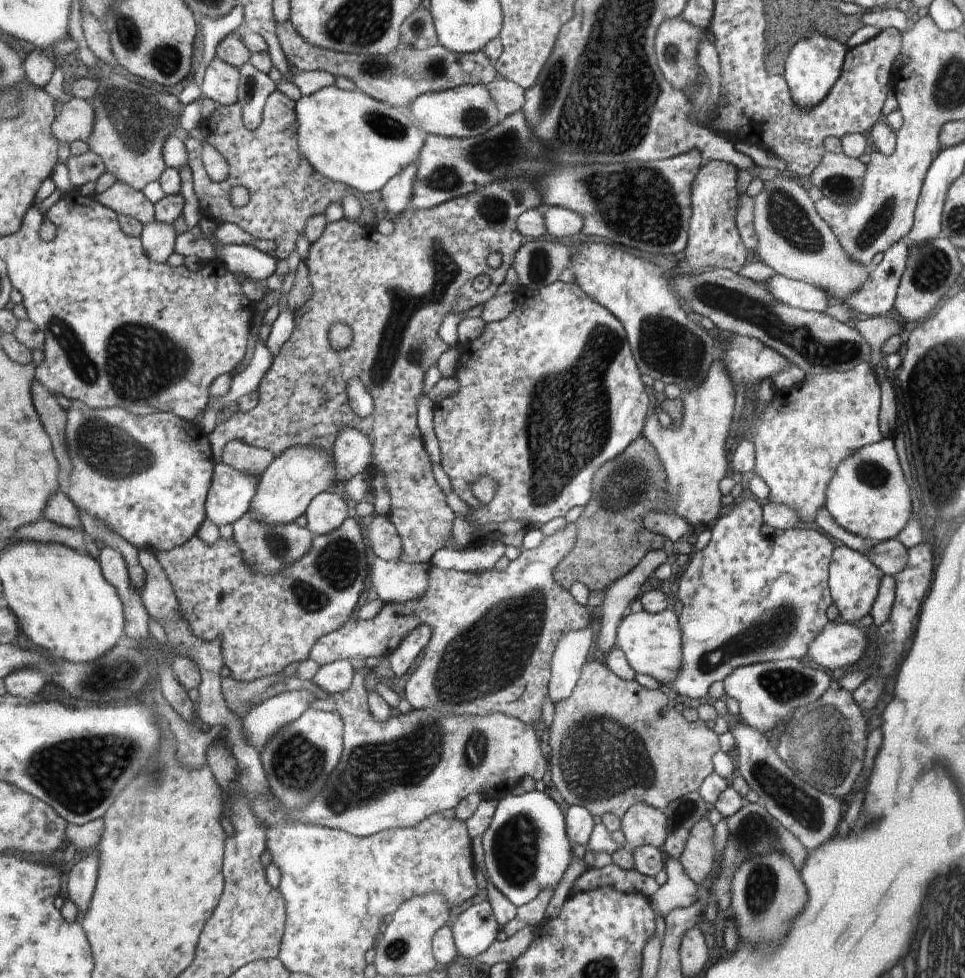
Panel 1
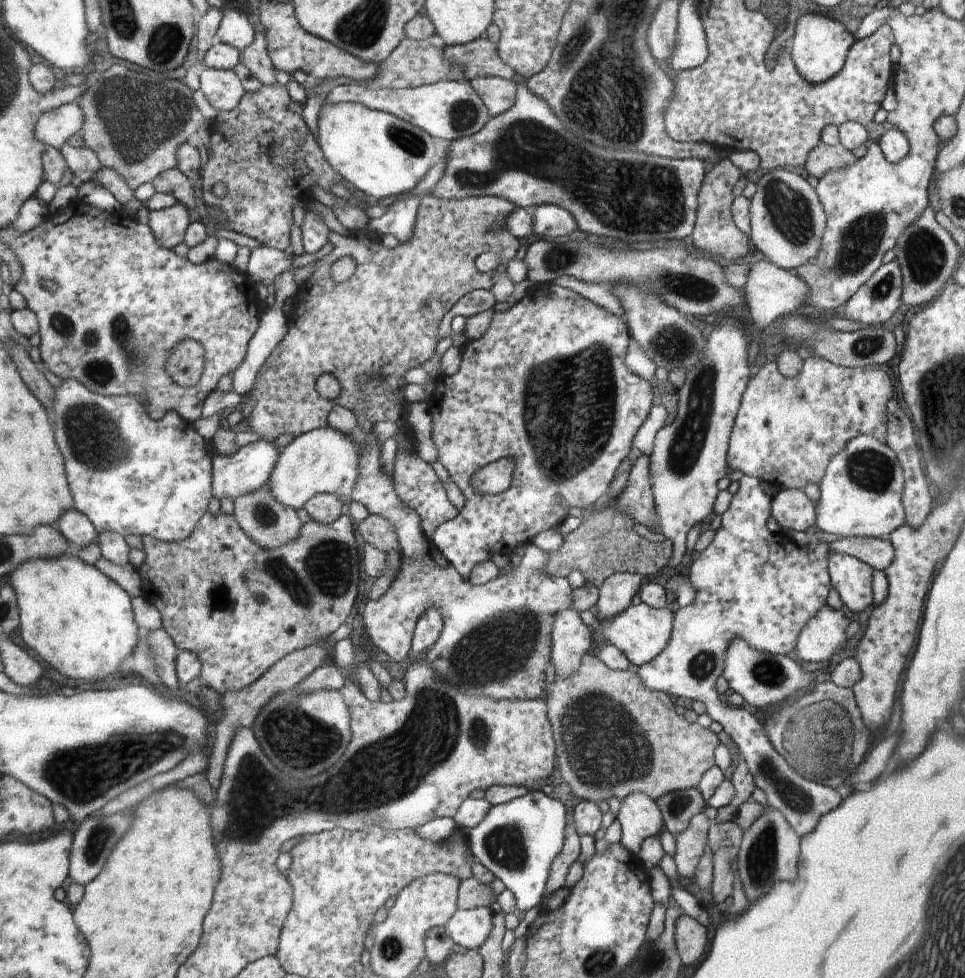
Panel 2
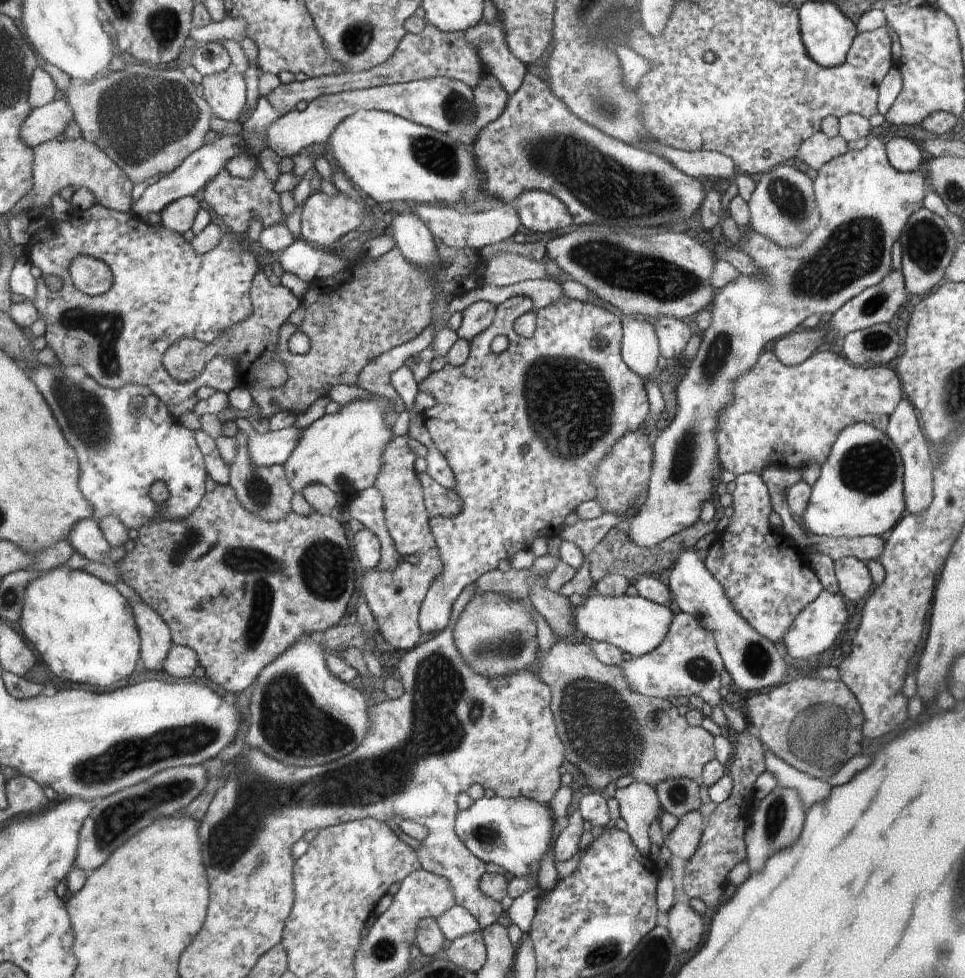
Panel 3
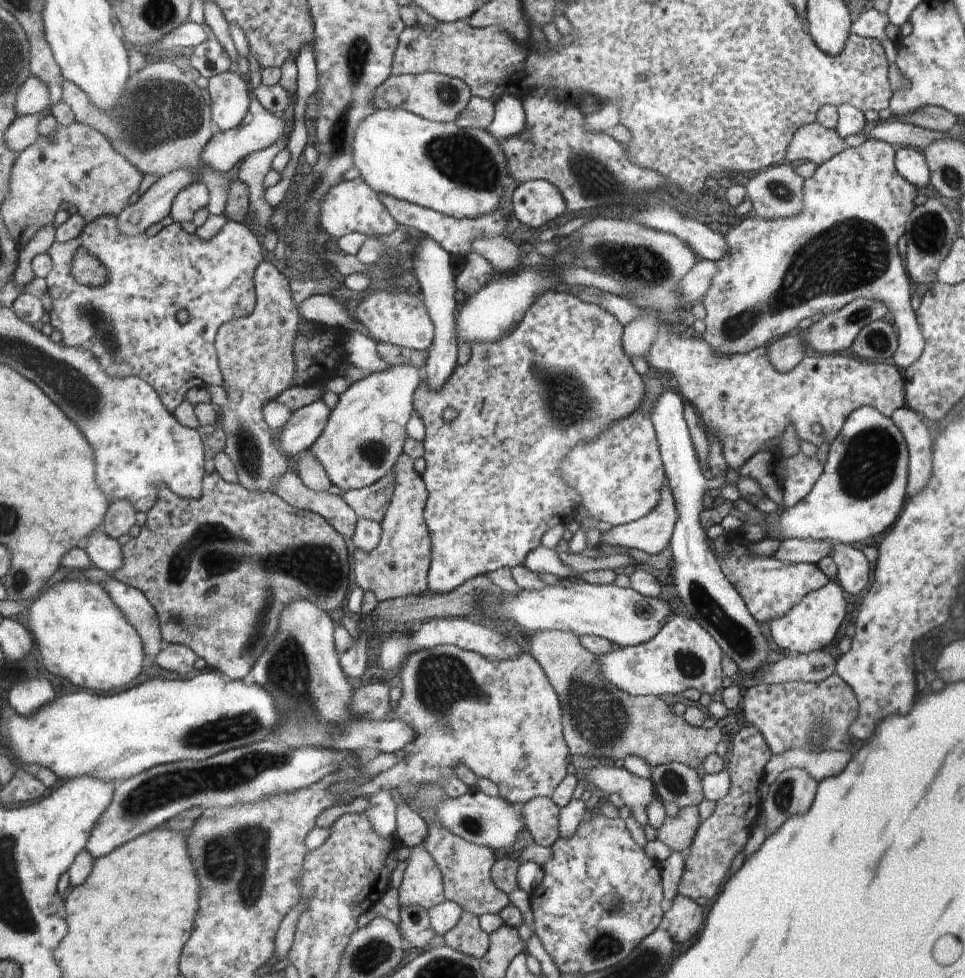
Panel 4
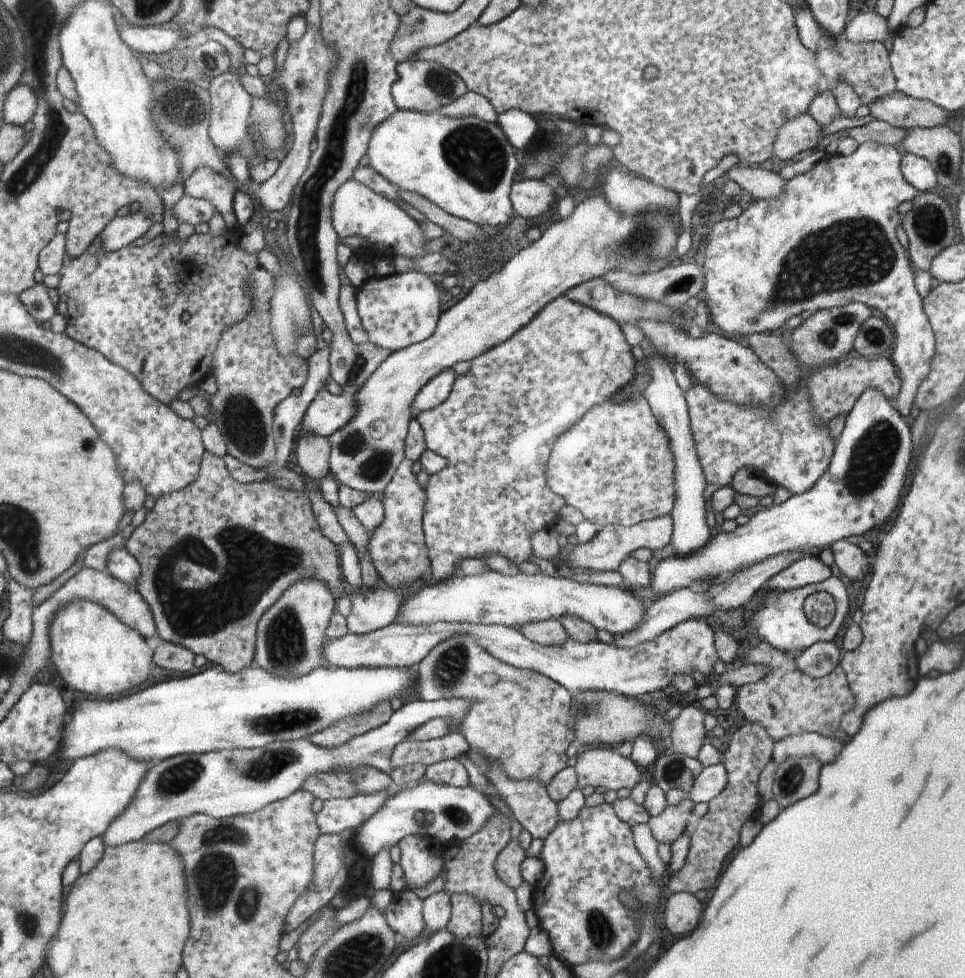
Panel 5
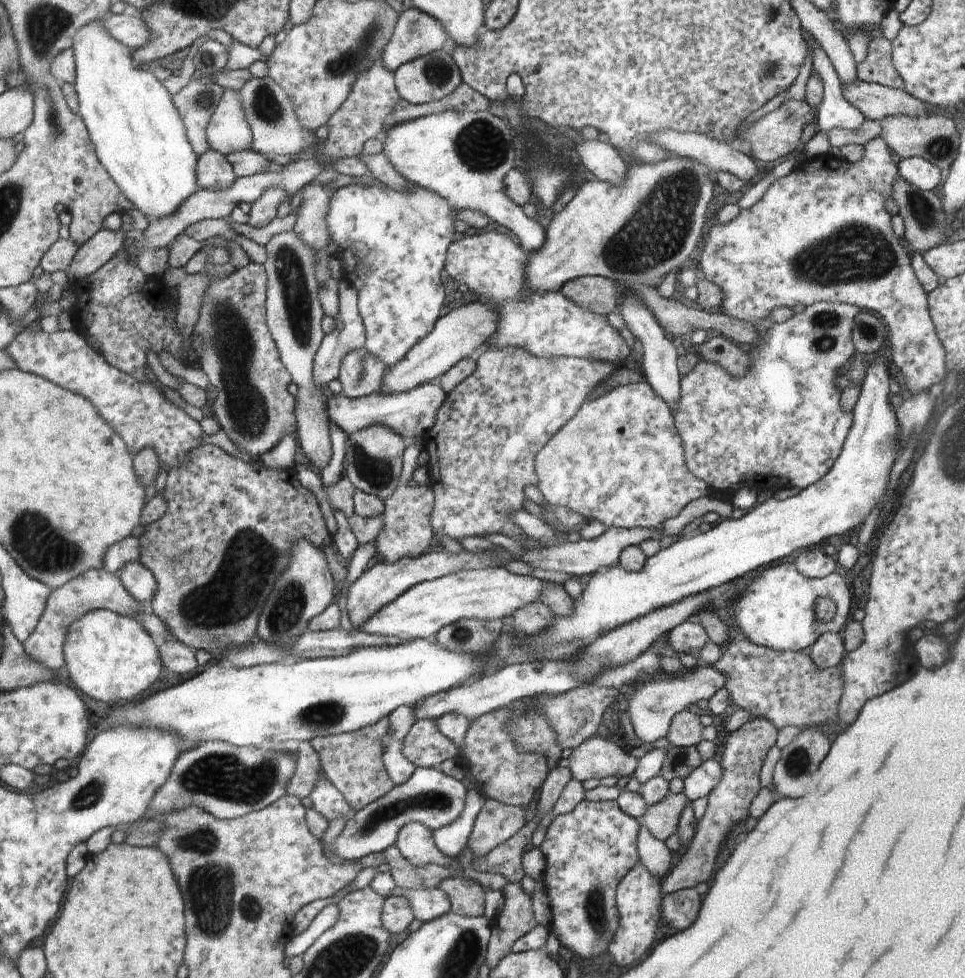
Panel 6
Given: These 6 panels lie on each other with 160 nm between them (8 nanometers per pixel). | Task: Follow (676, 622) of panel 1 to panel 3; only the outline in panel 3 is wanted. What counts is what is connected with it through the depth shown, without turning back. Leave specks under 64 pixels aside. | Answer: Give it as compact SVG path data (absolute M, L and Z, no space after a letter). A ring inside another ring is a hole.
M593 591L580 606L572 606L574 628L583 640L601 641L616 646L633 658L644 656L661 646L673 623L673 612L668 605L658 605L638 596L609 596Z

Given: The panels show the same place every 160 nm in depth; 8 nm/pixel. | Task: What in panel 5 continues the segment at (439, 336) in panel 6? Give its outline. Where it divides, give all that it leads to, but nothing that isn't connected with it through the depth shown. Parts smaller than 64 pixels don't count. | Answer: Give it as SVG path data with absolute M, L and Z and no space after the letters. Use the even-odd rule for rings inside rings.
M602 194L584 200L567 218L562 218L558 224L552 224L536 242L519 250L502 265L502 268L497 269L485 280L476 281L474 288L464 300L442 314L433 337L388 354L386 360L378 366L378 370L353 397L356 414L352 416L350 424L329 437L332 446L329 471L338 480L338 485L348 486L362 494L382 496L396 476L400 462L405 459L406 430L408 422L413 418L413 402L421 390L442 370L451 369L460 361L472 361L494 346L509 341L514 334L525 329L550 302L567 294L574 286L604 277L612 270L632 275L650 273L654 262L666 260L664 256L672 252L672 248L676 246L676 238L682 232L680 219L674 220L674 216L668 212L618 214L618 210L614 210Z

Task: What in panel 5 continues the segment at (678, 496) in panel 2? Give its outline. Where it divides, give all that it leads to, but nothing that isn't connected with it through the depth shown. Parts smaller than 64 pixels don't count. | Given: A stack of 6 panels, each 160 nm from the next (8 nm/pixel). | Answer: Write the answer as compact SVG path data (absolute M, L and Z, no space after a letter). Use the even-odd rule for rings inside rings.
M866 142L860 144L858 146L858 149L853 153L850 154L850 156L842 156L841 154L834 154L834 155L827 155L827 157L823 160L820 160L814 167L809 170L808 172L802 173L798 176L794 176L792 180L788 180L785 182L785 194L782 194L780 198L772 198L772 200L756 200L749 203L745 203L744 210L738 217L734 218L725 218L723 220L720 220L720 222L716 222L712 228L710 228L710 232L708 232L707 235L707 242L706 247L703 248L700 255L700 263L702 265L702 268L704 268L704 289L706 290L706 305L709 309L710 313L710 328L716 329L719 333L722 335L725 335L726 337L730 338L736 338L736 337L742 337L746 336L746 334L757 334L757 333L765 333L765 332L772 332L774 330L778 330L778 328L782 328L782 326L785 326L786 320L788 318L792 318L792 316L800 315L801 312L817 312L818 310L823 309L830 309L835 307L842 307L845 305L850 305L851 303L862 303L869 308L874 308L874 310L880 310L882 314L884 314L884 318L886 318L886 321L890 322L890 326L894 328L894 331L897 332L897 347L894 350L894 353L892 354L891 358L894 362L894 366L898 368L898 374L901 375L902 378L902 389L901 393L898 394L898 397L894 400L894 402L898 406L898 410L901 411L902 415L908 416L911 412L912 407L914 406L914 403L917 400L917 394L919 393L919 390L922 386L922 384L927 380L926 377L930 374L930 362L932 362L932 358L934 358L934 354L936 354L936 342L934 337L934 332L932 331L932 328L930 328L930 322L928 322L928 318L926 317L926 314L924 313L924 310L922 310L922 298L920 298L920 294L916 292L916 286L914 286L914 272L912 272L912 266L910 266L910 260L908 260L908 256L906 256L906 250L900 246L900 242L898 242L898 238L896 238L896 226L900 224L900 214L898 214L898 206L902 204L903 202L910 201L914 196L918 196L920 193L918 190L914 189L906 180L904 180L902 172L900 171L900 164L902 151L899 148L895 148L890 144L884 144L880 142ZM671 516L651 519L630 527L606 525L590 542L578 544L570 553L567 564L572 568L580 568L580 570L619 571L625 559L629 558L636 550L642 548L648 548L650 551L662 550L671 544L673 530Z

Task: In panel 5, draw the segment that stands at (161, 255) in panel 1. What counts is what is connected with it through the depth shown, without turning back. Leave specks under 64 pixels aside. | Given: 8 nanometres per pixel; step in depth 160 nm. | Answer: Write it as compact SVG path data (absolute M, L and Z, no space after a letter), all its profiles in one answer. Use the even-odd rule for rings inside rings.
M208 166L194 170L194 173L190 174L184 182L184 196L208 200L222 216L227 229L236 228L238 224L233 212L235 194L236 188L232 186L232 182L214 173L214 170Z

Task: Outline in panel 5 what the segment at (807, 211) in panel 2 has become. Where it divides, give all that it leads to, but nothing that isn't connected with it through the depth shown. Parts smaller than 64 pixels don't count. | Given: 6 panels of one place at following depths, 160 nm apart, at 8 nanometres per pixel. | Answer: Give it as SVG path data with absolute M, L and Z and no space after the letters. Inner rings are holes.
M732 166L726 172L730 180L735 181L751 201L772 200L785 194L785 180L778 173L764 168Z

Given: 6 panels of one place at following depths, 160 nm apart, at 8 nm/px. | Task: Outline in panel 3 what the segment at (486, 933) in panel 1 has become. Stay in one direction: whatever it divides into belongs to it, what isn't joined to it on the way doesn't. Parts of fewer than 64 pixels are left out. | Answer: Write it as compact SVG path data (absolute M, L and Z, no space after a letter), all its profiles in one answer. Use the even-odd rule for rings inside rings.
M459 905L448 908L447 912L436 918L436 922L442 936L451 941L464 936L464 934L471 934L481 929L478 920L468 910Z

